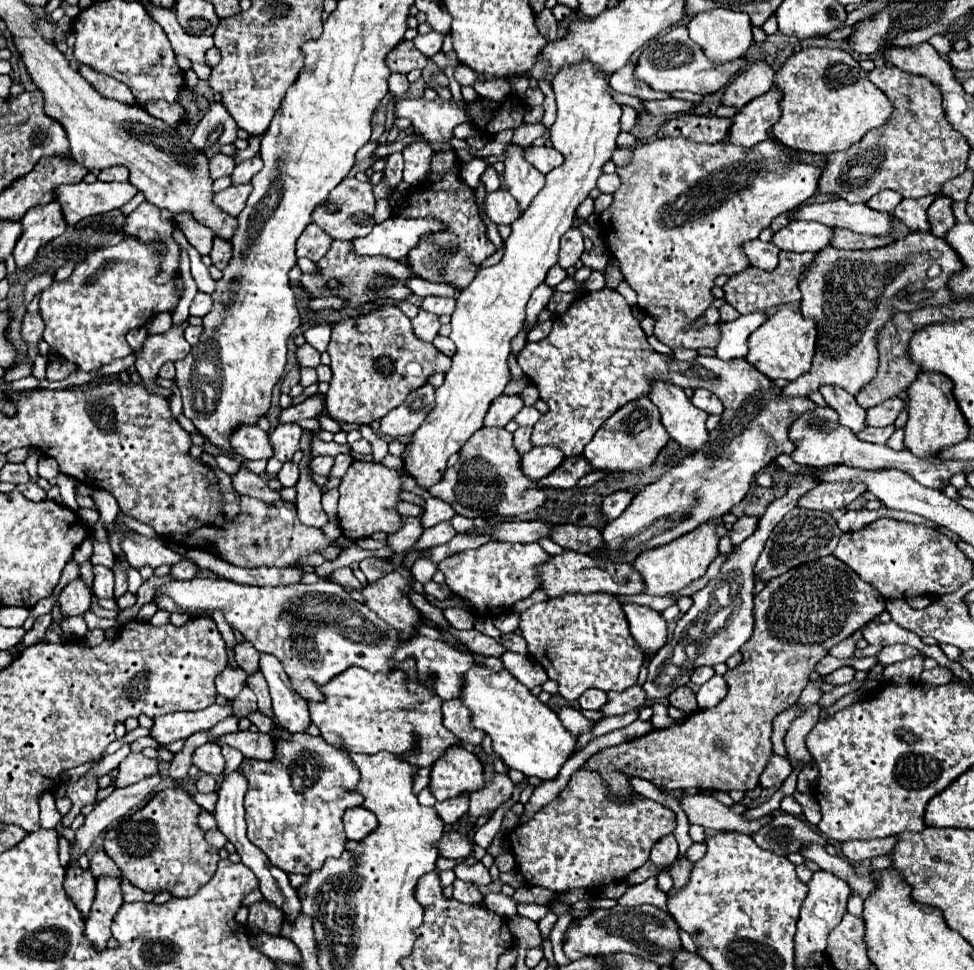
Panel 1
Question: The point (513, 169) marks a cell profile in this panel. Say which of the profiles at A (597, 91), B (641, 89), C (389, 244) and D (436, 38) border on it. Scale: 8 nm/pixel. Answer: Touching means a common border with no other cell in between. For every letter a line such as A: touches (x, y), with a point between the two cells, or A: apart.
A: touches (535, 195)
B: apart
C: apart
D: apart

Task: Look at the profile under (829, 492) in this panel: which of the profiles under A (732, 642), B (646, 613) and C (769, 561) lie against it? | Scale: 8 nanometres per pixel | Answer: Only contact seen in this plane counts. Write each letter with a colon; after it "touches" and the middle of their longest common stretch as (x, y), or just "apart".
A: touches (805, 493)
B: apart
C: touches (813, 509)

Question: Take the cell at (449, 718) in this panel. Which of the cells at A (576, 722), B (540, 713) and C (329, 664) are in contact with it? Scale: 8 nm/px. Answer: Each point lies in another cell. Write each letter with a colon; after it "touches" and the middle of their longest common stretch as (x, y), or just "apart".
A: apart
B: touches (471, 717)
C: touches (451, 699)

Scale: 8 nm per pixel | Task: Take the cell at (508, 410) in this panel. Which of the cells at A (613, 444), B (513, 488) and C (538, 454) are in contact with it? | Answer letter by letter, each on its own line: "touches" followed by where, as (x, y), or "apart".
A: apart
B: touches (494, 426)
C: apart

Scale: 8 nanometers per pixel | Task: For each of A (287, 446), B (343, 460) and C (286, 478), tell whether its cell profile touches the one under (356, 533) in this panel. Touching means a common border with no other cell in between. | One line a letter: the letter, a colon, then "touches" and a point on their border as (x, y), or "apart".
A: apart
B: touches (348, 468)
C: apart

